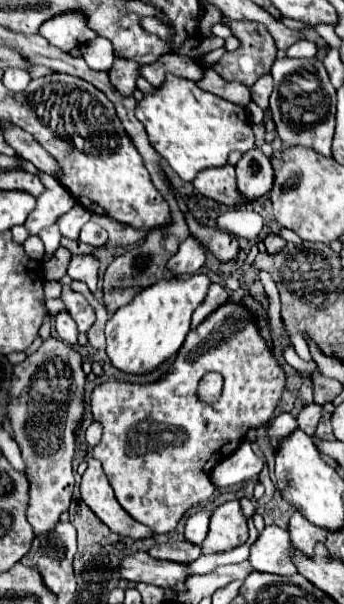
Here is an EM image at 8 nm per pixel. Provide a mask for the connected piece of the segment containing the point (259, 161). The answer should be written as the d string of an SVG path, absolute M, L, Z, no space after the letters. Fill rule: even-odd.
M258 147L246 151L236 165L236 179L238 189L246 199L256 201L264 197L274 183L274 169L270 157L266 157Z

